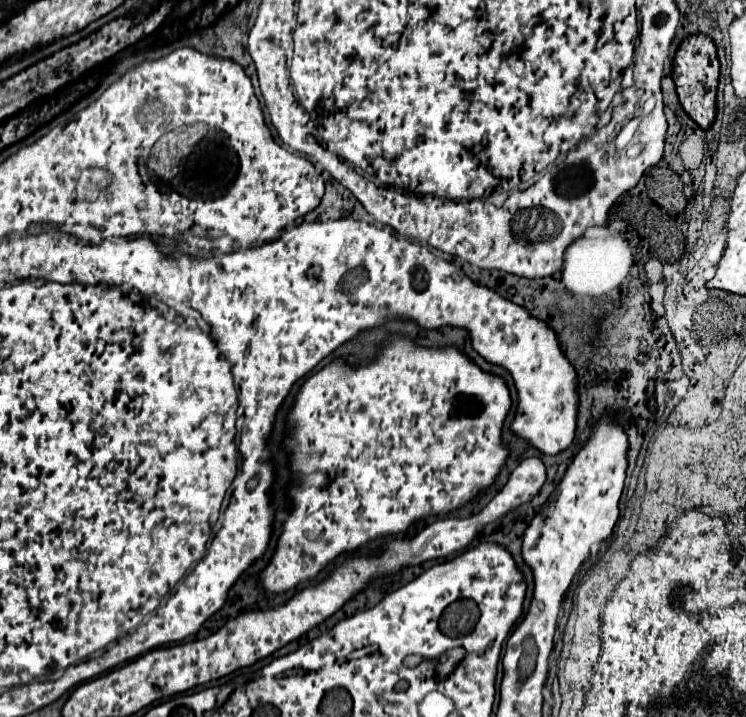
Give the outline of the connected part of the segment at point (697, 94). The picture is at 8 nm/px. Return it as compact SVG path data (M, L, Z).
M694 34L686 38L674 58L674 72L672 78L676 82L676 90L680 96L680 104L686 114L704 130L714 124L716 118L716 92L718 92L718 76L720 76L720 62L716 56L716 46L712 38L704 34Z

